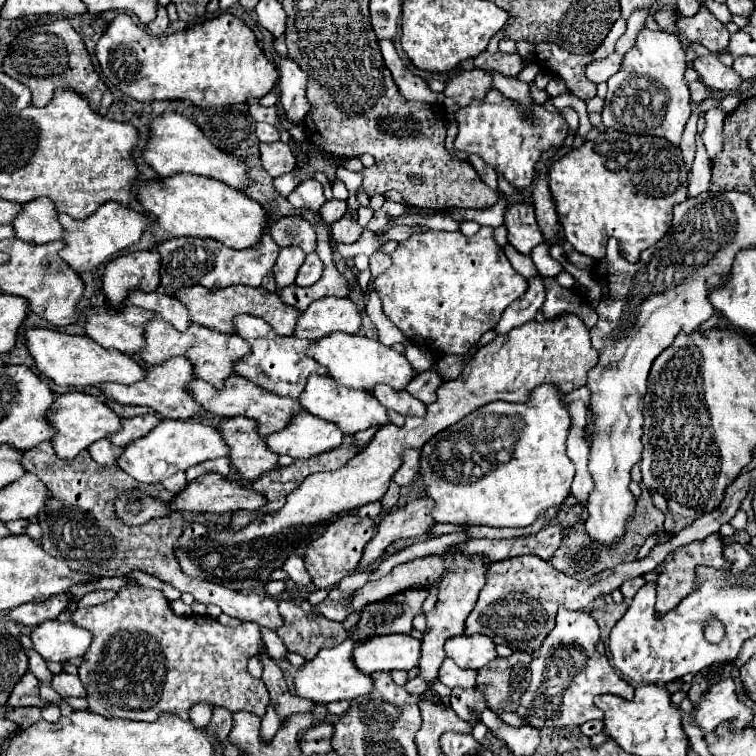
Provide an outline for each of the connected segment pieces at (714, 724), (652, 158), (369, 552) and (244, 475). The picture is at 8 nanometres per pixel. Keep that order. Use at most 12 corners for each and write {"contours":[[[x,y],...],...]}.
{"contours":[[[733,679],[711,687],[693,711],[695,723],[715,731],[725,721],[743,729],[753,711]],[[599,133],[549,167],[565,241],[637,263],[689,171],[667,139]],[[431,499],[383,515],[359,567],[397,539],[425,537],[435,525]],[[247,417],[219,425],[229,461],[243,481],[255,481],[277,467],[267,447]]]}

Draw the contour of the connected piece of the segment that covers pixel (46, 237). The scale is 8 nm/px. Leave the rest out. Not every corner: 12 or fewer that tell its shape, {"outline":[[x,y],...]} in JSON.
{"outline":[[47,197],[23,205],[11,225],[27,243],[63,239],[55,203]]}

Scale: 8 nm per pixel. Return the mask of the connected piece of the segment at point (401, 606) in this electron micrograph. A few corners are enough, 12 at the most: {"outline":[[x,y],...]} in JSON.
{"outline":[[431,587],[399,591],[365,605],[353,645],[411,633]]}

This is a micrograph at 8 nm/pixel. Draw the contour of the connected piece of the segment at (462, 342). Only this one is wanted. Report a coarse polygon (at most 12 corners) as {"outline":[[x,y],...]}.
{"outline":[[491,227],[401,241],[375,279],[409,341],[467,353],[527,279]]}

